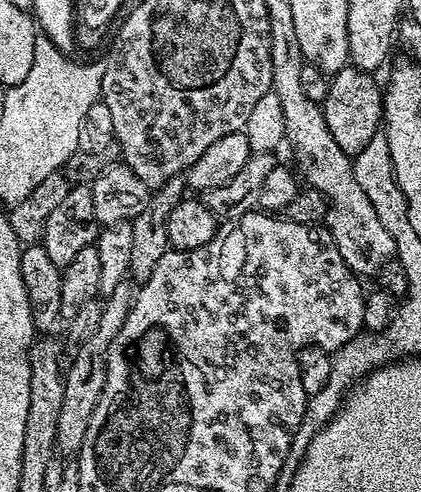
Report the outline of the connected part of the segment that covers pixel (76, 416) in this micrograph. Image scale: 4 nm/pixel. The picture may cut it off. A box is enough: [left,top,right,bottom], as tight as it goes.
[57,281,134,458]

